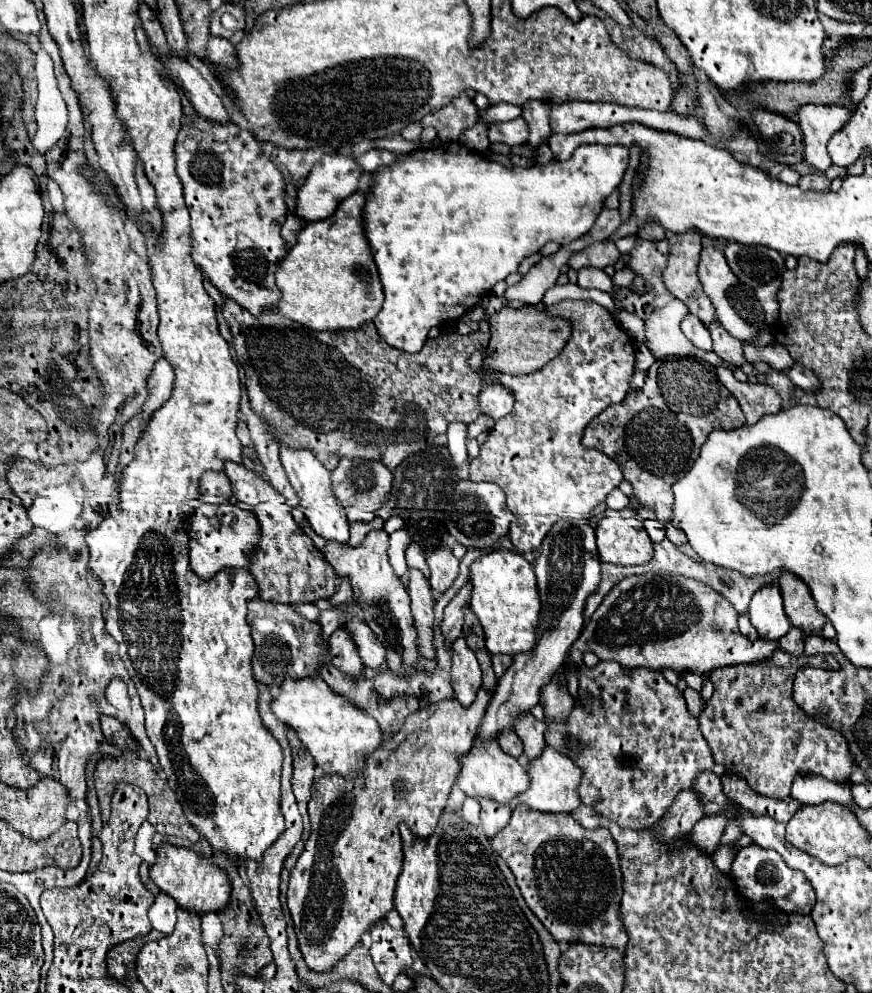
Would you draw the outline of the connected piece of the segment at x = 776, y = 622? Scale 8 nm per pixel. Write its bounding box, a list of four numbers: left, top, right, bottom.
[749,584,791,640]

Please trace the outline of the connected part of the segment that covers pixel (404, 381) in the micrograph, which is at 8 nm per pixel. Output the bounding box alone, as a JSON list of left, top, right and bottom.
[223,300,489,470]

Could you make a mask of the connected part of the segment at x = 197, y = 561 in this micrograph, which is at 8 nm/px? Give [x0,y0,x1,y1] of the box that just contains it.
[187,510,259,578]

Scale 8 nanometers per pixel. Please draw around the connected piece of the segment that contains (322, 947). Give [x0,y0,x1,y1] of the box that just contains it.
[287,688,493,972]

